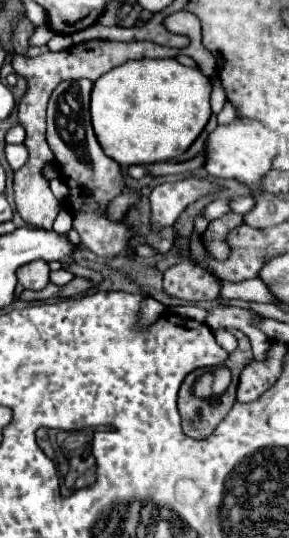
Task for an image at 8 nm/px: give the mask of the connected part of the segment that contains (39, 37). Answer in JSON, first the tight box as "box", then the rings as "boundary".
{"box":[29,26,55,46],"boundary":[[[39,26],[29,42],[31,42],[31,46],[41,46],[41,44],[47,44],[53,36],[55,36],[55,32],[51,32],[49,26]]]}

